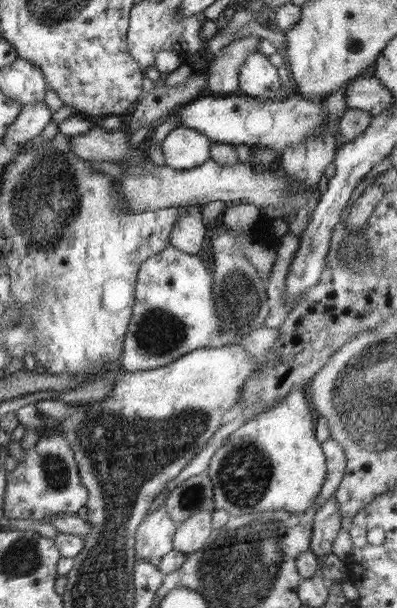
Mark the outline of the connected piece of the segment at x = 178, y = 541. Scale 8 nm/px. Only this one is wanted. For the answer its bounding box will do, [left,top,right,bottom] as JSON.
[173,506,214,556]

